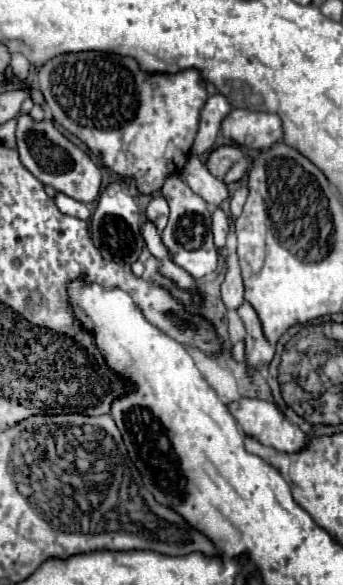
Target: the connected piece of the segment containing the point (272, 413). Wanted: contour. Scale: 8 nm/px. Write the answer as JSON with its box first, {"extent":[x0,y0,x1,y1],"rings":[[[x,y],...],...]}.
{"extent":[228,398,308,454],"rings":[[[240,398],[228,406],[242,430],[264,446],[292,454],[308,446],[306,434],[294,426],[276,404],[256,398]]]}

